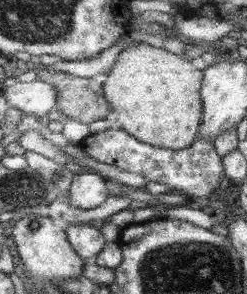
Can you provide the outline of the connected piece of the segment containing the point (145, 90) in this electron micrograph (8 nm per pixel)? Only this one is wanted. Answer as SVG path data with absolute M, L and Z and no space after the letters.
M142 42L125 49L110 67L109 74L102 79L104 95L117 114L120 128L146 144L175 151L190 149L201 139L203 70L183 56Z

